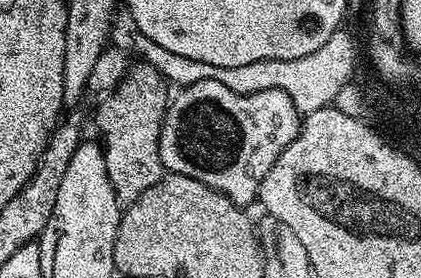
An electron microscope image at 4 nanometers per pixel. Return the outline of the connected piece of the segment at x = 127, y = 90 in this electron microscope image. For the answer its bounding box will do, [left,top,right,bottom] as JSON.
[95,60,168,204]

